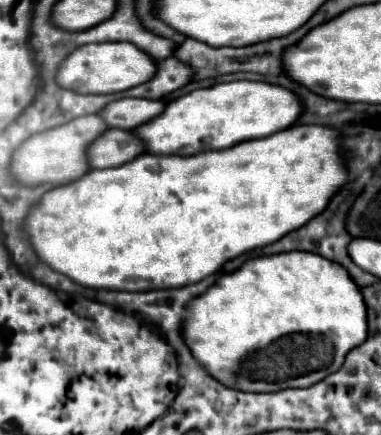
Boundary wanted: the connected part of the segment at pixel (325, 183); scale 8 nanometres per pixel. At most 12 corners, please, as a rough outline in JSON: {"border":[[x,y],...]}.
{"border":[[328,127],[138,155],[42,195],[36,257],[184,287],[348,181]]}

